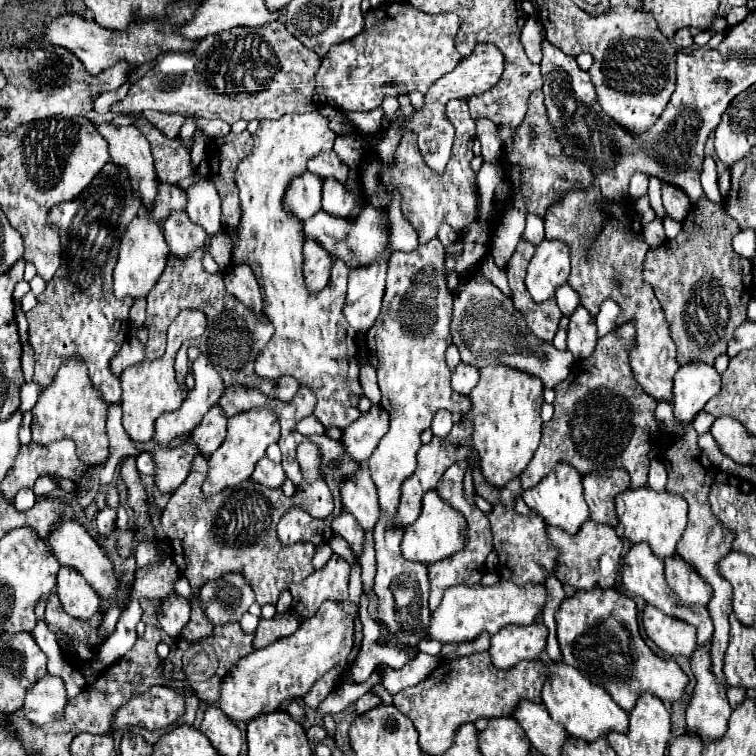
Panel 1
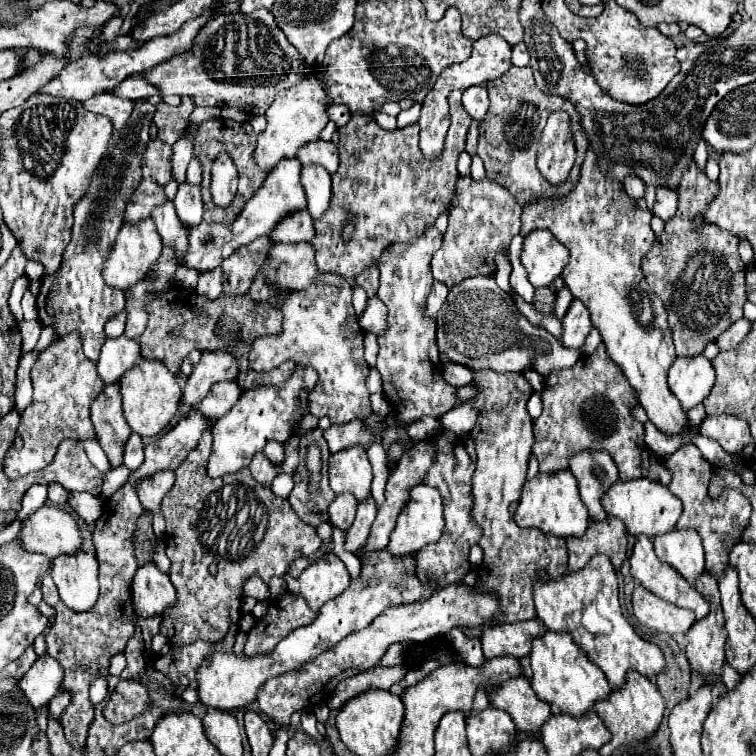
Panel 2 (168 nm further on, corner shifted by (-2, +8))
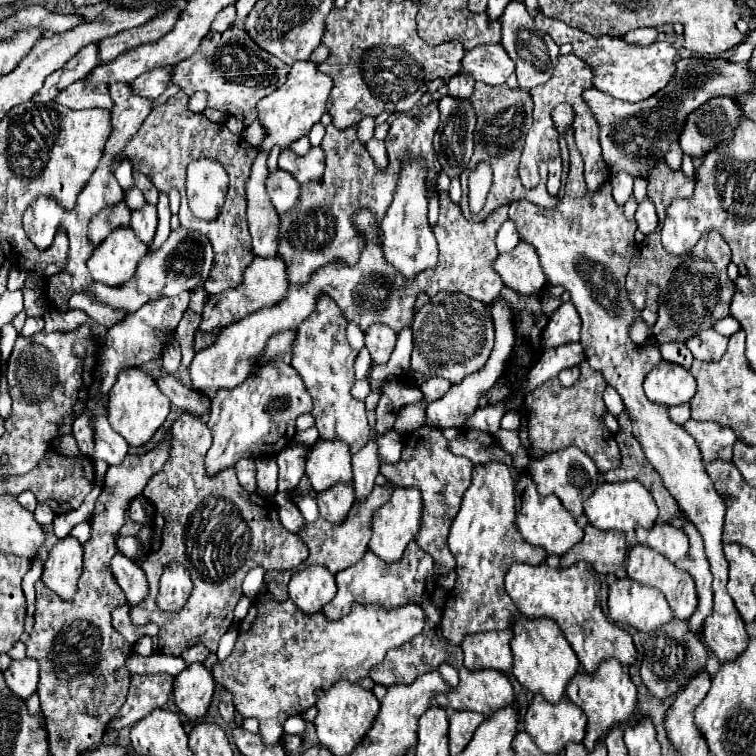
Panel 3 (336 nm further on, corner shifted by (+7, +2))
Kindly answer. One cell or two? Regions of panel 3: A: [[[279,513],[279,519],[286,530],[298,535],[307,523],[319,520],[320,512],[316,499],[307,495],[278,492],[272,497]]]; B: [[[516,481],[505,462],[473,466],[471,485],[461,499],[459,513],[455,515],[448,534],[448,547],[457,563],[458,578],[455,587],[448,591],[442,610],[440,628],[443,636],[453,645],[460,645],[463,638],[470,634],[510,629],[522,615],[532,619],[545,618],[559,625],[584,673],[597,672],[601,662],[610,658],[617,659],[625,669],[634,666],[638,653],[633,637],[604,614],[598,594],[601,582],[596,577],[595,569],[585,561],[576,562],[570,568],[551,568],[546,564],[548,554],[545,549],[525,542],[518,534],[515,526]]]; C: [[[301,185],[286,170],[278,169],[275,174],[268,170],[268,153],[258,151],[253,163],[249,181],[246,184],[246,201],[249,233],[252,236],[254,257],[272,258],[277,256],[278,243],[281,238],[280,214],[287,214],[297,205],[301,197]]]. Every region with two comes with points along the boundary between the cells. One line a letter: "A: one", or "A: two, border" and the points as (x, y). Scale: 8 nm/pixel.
A: two, border (289, 494), (289, 497), (307, 522)
B: two, border (545, 563), (530, 564), (516, 562), (504, 574), (504, 589), (515, 607), (522, 614)
C: two, border (269, 173), (265, 179), (265, 188), (269, 201), (279, 214)

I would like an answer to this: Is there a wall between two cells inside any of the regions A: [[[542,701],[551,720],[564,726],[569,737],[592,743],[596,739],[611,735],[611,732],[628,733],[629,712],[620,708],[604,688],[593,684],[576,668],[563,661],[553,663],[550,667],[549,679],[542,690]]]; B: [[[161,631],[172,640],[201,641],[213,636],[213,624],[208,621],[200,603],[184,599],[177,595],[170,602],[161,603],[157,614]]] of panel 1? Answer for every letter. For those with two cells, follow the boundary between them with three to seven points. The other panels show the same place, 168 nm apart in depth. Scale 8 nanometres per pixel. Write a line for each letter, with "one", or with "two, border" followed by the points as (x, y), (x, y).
A: one
B: two, border (191, 603), (192, 609), (189, 619), (181, 632), (181, 638)

